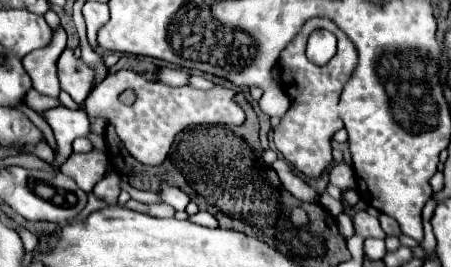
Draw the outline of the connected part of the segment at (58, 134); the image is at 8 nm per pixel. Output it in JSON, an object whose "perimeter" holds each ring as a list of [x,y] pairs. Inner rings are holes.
{"perimeter":[[[65,106],[47,110],[41,116],[51,126],[53,134],[55,134],[55,140],[59,144],[59,152],[56,153],[55,160],[51,164],[52,167],[59,167],[67,160],[67,156],[73,152],[71,150],[71,142],[75,138],[87,138],[91,134],[89,118],[87,118],[87,114],[85,114],[83,108],[69,110]]]}

